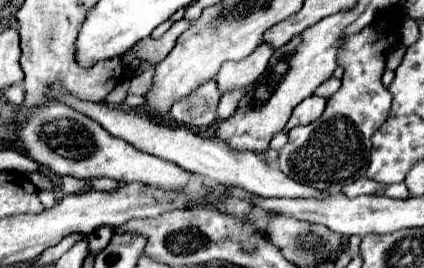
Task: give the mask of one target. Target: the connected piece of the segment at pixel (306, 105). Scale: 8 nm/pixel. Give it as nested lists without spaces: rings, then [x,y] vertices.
[[[308,96],[306,100],[302,100],[302,102],[294,108],[294,112],[292,112],[292,116],[290,116],[288,124],[286,124],[286,130],[294,128],[294,126],[298,126],[298,124],[310,124],[310,122],[314,122],[314,120],[324,112],[324,106],[326,106],[326,100],[324,100],[324,98]]]

